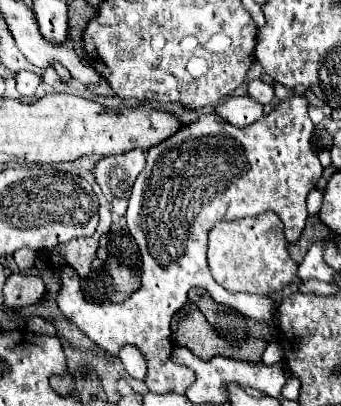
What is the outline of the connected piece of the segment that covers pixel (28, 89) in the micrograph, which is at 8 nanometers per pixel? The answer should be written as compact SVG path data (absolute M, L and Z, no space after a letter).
M31 71L17 73L17 91L23 97L31 97L35 93L35 89L37 89L39 83L41 83L41 77L35 75L35 73L31 73Z

